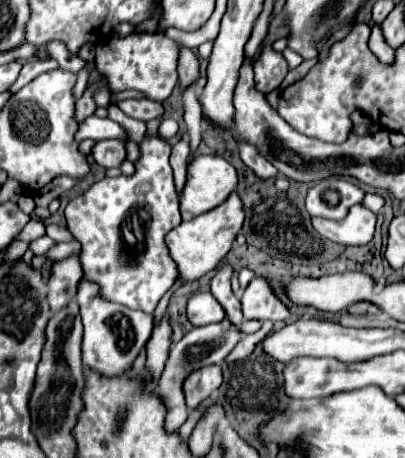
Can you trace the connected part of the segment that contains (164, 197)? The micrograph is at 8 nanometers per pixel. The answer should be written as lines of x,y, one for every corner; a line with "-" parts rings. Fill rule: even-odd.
144,136
138,146
140,158
134,162
136,172
132,176
116,176
96,182
88,192
70,200
64,214
70,232
82,244
80,262
84,276
100,284
106,300
152,314
178,276
176,264
168,256
164,236
182,220
168,162
172,146
160,136
-
134,218
140,222
136,230
142,236
142,242
138,240
138,246
132,250
124,242
122,226

